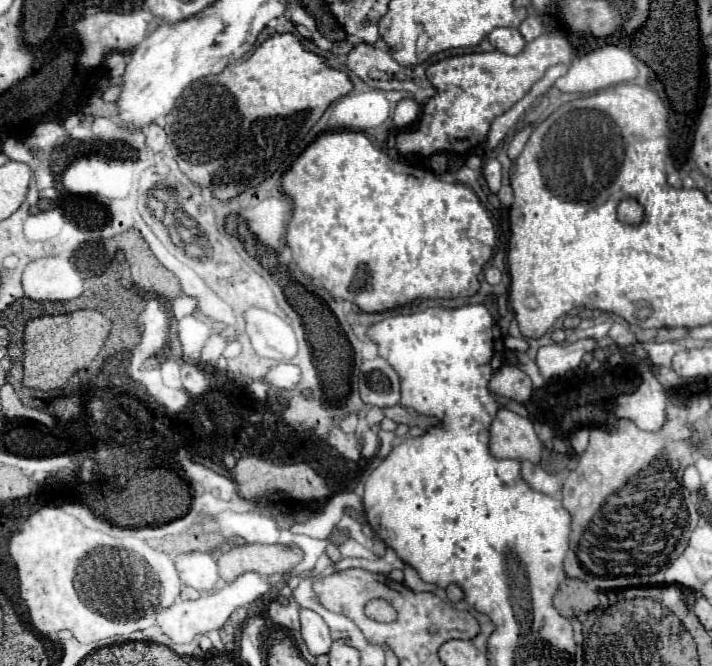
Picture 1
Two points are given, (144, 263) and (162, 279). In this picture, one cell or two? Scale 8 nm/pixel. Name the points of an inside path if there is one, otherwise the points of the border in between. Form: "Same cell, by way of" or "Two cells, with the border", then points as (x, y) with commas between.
Same cell, by way of (153, 272)

